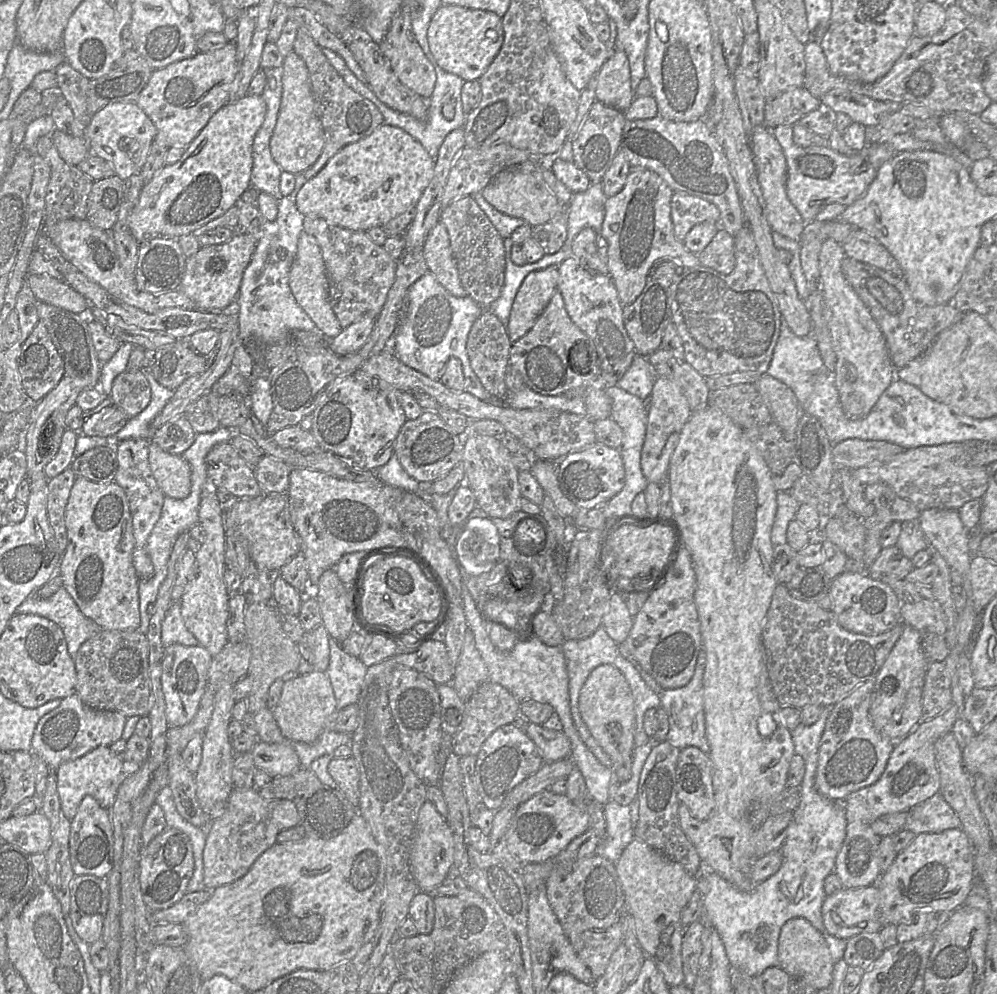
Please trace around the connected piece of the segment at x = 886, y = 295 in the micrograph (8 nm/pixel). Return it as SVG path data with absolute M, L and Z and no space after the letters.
M845 257L841 268L845 279L883 332L896 370L922 355L940 332L956 324L964 315L952 303L926 306L916 302L903 278L875 266Z

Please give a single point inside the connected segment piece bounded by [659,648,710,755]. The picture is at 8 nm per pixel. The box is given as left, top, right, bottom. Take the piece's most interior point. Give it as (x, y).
(684, 706)

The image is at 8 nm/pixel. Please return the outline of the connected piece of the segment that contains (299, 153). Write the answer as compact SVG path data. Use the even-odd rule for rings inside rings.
M291 51L284 57L282 67L282 96L270 139L270 152L282 171L297 175L315 163L323 150L325 138L322 124L315 113L311 81L305 62L295 51Z

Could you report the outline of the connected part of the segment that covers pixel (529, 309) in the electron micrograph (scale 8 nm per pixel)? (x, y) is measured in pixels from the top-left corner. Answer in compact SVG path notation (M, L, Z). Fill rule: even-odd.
M558 266L529 273L519 287L511 308L507 333L511 343L523 337L535 324L558 290Z

